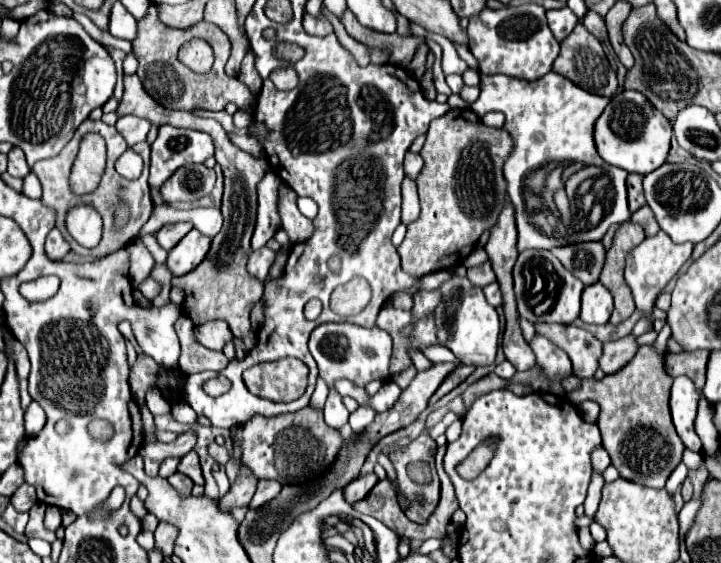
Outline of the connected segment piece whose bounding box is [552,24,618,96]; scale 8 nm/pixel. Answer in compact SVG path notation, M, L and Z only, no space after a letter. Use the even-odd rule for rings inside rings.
M578 24L572 30L572 34L562 40L562 50L560 50L560 56L552 64L552 72L562 74L564 78L572 80L576 86L584 88L586 92L600 94L600 96L614 96L616 88L618 88L616 72L610 68L600 40L596 36L592 36L582 24Z

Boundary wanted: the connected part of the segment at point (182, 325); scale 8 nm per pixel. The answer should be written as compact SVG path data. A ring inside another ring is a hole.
M180 316L174 328L180 338L180 370L184 374L194 374L194 372L204 372L204 370L220 372L230 362L222 351L208 350L194 340L192 320L188 316Z

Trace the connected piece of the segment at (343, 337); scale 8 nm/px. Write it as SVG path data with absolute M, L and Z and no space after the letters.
M326 322L314 328L310 338L310 352L318 364L320 376L332 388L332 382L338 378L348 378L358 386L366 386L372 380L390 378L390 356L392 356L392 338L380 328L362 328L348 322Z

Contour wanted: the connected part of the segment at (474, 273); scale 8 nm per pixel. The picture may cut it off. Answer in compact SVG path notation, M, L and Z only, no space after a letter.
M486 260L484 264L480 264L480 266L468 268L468 278L472 280L472 284L478 284L478 286L482 286L482 288L484 288L486 284L490 284L490 282L496 280L494 270L492 270L492 266L490 266L488 260Z

